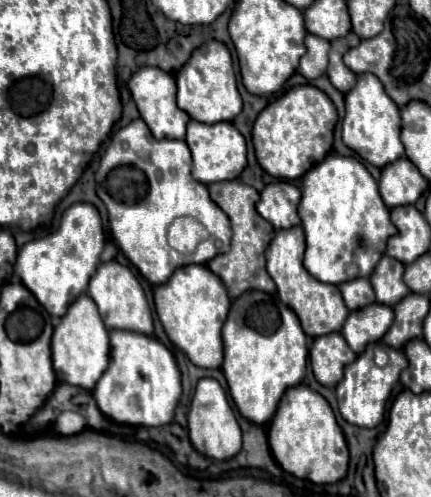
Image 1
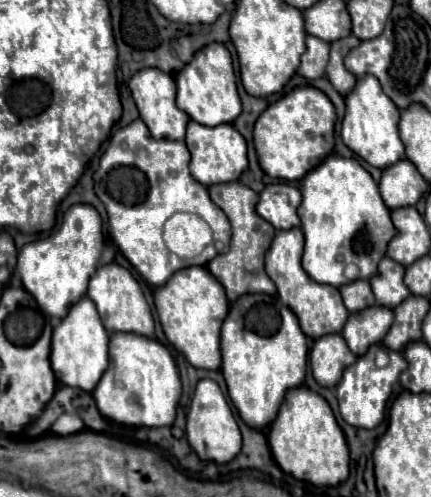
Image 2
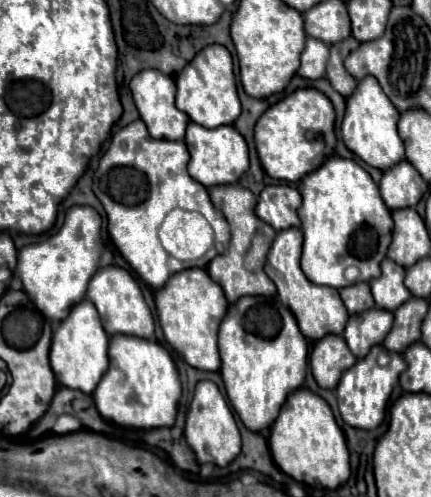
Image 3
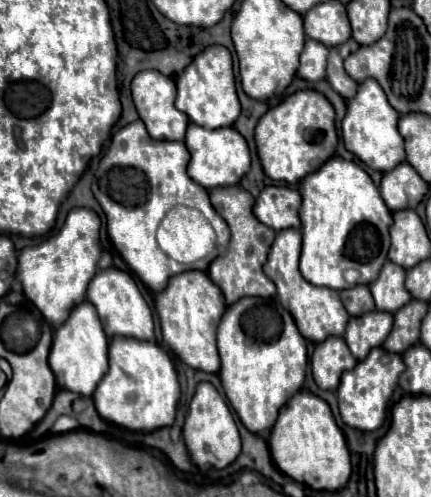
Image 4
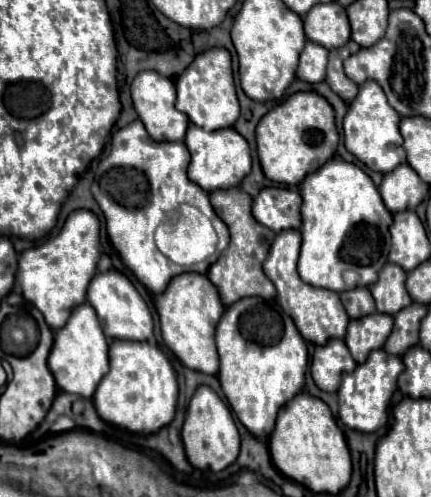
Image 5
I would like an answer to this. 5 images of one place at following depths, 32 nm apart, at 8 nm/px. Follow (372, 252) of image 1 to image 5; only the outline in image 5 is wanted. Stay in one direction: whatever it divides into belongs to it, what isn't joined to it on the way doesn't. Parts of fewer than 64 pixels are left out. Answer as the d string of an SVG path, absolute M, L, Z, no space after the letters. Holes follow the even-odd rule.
M332 158L328 164L308 174L300 184L302 196L302 248L298 260L300 278L312 286L328 288L334 292L344 292L354 286L372 286L380 268L388 262L390 250L390 224L392 214L384 208L380 200L380 192L370 180L370 176L352 162L344 162L342 158Z

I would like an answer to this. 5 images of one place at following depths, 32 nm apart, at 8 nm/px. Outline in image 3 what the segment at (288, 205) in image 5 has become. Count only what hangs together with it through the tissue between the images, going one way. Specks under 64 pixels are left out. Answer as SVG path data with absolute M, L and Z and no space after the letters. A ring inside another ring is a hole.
M270 184L266 186L256 204L256 214L274 226L274 230L298 228L300 218L296 210L300 208L300 192L288 184Z

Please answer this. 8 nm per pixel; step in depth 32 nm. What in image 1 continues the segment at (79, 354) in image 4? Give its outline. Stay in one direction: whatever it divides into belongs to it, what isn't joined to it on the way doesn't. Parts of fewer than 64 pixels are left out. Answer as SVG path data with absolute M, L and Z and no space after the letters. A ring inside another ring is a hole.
M84 294L80 296L80 300L74 300L70 304L68 312L60 318L60 322L54 328L54 334L52 334L54 370L62 382L92 390L98 378L102 376L102 372L108 368L108 360L110 360L108 330L104 328L104 322L96 312L96 304L92 304L92 298Z

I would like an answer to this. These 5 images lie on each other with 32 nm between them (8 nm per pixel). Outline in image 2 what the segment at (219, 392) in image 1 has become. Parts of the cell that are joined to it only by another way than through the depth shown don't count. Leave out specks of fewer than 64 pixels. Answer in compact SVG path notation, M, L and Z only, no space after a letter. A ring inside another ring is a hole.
M200 380L190 404L190 412L188 412L188 424L186 424L186 436L190 446L196 450L196 454L202 460L214 460L220 464L230 462L242 446L242 436L240 436L240 428L236 424L236 418L226 402L226 396L222 394L218 382L214 380Z

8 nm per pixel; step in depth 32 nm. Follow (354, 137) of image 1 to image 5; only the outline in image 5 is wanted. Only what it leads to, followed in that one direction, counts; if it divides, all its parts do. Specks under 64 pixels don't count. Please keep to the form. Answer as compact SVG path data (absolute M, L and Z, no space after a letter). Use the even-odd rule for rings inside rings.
M368 80L368 84L360 86L356 100L352 100L352 104L348 104L348 114L346 114L342 126L346 150L352 152L370 170L376 170L382 174L392 172L398 164L406 162L404 148L400 148L402 136L398 132L398 122L400 122L400 116L388 104L384 90L374 80Z

